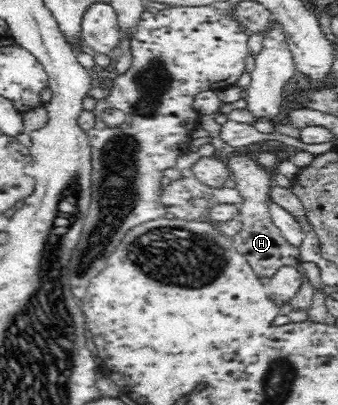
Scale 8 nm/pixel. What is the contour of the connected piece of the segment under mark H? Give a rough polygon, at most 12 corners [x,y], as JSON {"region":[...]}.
{"region":[[248,154],[226,165],[244,198],[230,237],[259,278],[300,270],[300,248],[269,212],[273,171]]}

